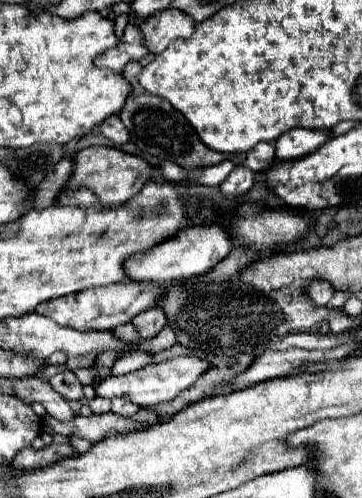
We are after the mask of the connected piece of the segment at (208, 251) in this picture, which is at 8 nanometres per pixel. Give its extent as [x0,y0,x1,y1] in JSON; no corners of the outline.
[125,225,233,283]

